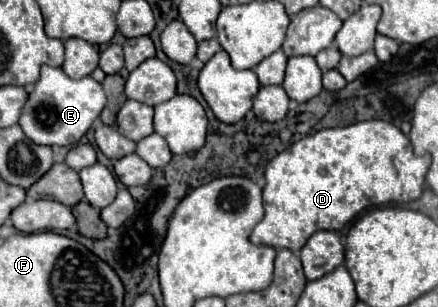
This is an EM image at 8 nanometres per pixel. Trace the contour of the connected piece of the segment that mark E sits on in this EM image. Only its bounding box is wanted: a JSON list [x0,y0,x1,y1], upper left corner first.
[20,66,106,146]

